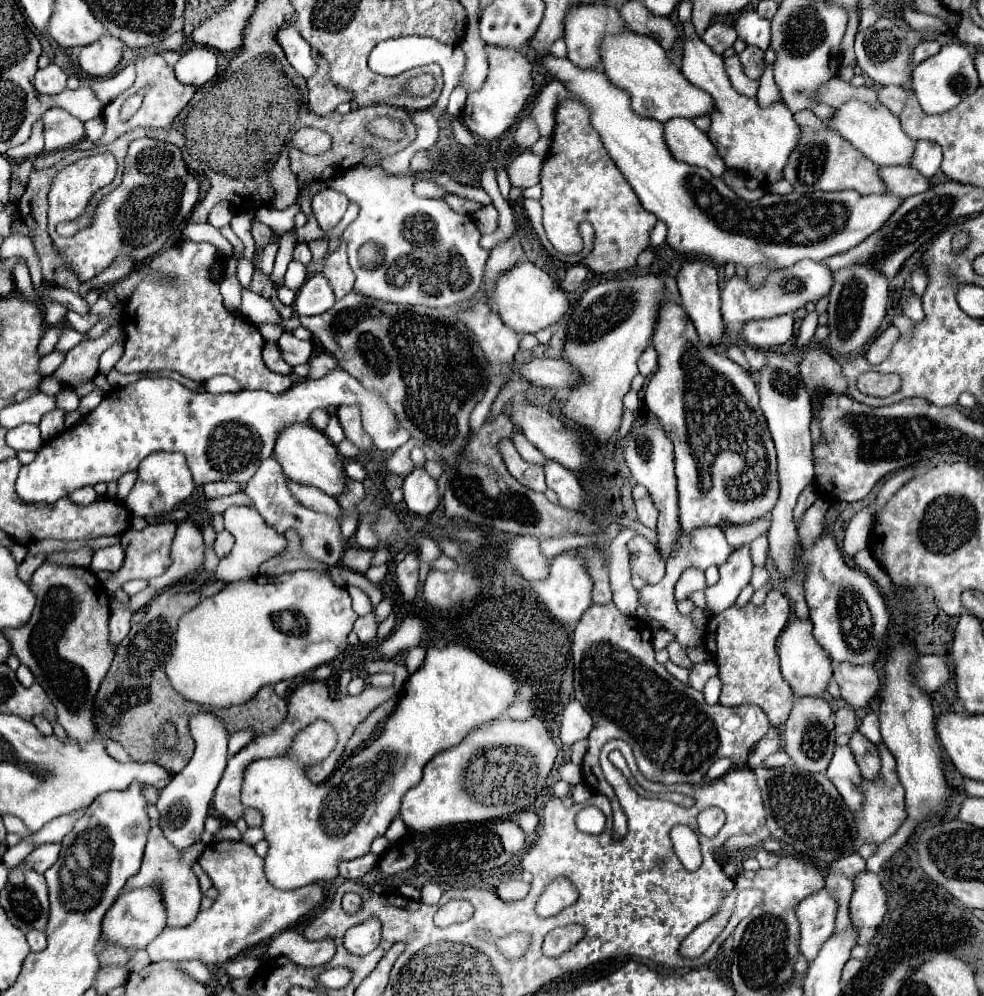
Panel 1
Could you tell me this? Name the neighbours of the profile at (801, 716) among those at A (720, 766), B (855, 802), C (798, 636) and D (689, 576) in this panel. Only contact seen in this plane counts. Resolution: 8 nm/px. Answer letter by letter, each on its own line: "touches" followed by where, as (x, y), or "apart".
A: apart
B: touches (831, 758)
C: touches (810, 696)
D: apart

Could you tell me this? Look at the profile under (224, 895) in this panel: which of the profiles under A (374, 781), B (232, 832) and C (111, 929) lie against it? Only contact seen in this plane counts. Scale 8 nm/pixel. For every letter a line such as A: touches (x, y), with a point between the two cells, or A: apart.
A: touches (281, 888)
B: touches (226, 839)
C: touches (155, 937)

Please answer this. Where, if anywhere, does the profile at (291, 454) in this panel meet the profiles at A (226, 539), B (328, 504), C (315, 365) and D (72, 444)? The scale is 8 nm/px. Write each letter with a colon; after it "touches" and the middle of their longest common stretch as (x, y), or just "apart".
A: apart
B: touches (312, 486)
C: apart
D: touches (283, 428)

